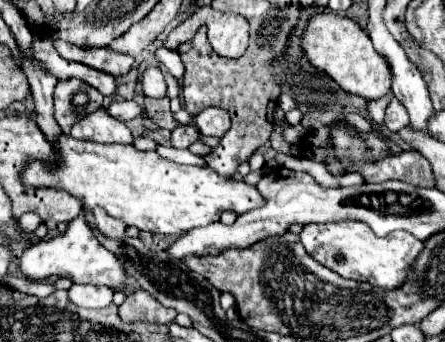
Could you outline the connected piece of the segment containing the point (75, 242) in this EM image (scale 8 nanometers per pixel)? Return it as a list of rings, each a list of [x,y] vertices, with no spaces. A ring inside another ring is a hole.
[[[82,214],[68,224],[68,230],[62,236],[56,236],[52,240],[40,240],[38,244],[28,246],[20,258],[18,270],[28,280],[44,280],[54,276],[70,278],[72,282],[80,284],[96,284],[110,288],[120,288],[122,284],[126,284],[126,272],[122,270],[120,260],[94,238]]]

